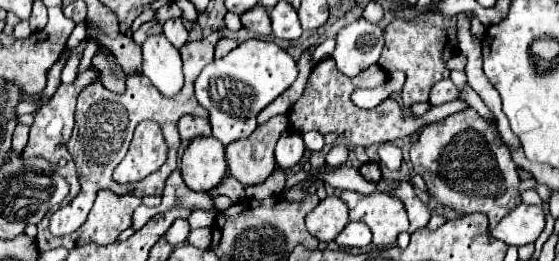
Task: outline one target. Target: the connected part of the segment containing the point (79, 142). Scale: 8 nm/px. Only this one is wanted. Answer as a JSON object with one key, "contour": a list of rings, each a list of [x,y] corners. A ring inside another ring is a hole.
{"contour":[[[211,33],[205,39],[197,39],[191,41],[187,45],[181,47],[181,57],[183,57],[183,73],[185,73],[185,87],[179,91],[179,95],[175,95],[173,99],[161,97],[161,93],[149,83],[149,79],[145,75],[129,75],[131,81],[127,83],[125,93],[113,93],[109,89],[103,87],[101,79],[97,77],[97,81],[93,81],[93,85],[87,85],[81,93],[79,93],[79,103],[77,103],[77,111],[75,111],[75,129],[71,135],[71,141],[67,143],[69,153],[75,159],[77,171],[79,171],[79,181],[81,181],[81,193],[67,203],[65,207],[57,209],[51,215],[51,233],[53,235],[69,235],[75,229],[79,229],[89,211],[91,205],[95,201],[97,191],[99,189],[109,189],[116,194],[134,193],[135,196],[143,198],[144,196],[161,196],[165,179],[175,171],[177,167],[177,151],[179,151],[179,133],[177,133],[177,121],[181,115],[201,115],[201,117],[209,117],[209,111],[203,109],[193,93],[193,83],[197,79],[197,75],[213,61],[213,49],[217,43],[217,35]],[[143,119],[151,119],[157,121],[161,127],[161,133],[169,145],[169,157],[165,161],[165,165],[161,165],[161,169],[157,169],[155,173],[147,175],[143,181],[136,182],[134,185],[119,185],[111,179],[111,171],[115,169],[115,165],[125,157],[127,147],[131,143],[131,135],[135,131],[135,127],[143,121]]]}

